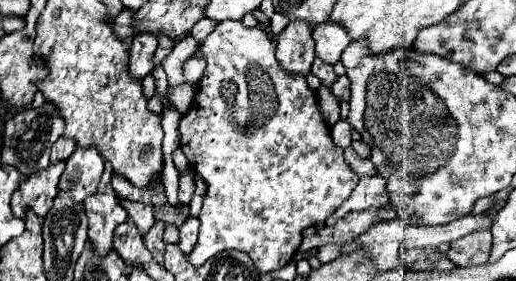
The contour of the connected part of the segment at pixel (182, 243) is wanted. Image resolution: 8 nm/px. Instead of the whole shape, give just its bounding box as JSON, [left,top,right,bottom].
[179,217,199,255]

